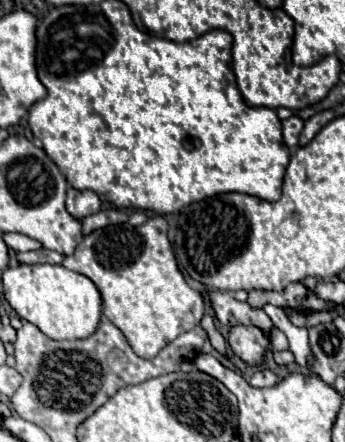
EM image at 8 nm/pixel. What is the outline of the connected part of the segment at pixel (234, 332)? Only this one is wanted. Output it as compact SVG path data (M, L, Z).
M234 326L234 328L230 328L228 344L232 346L232 350L234 350L234 354L238 358L242 358L246 364L254 366L254 364L262 362L264 350L268 348L270 340L258 328L252 328L252 326Z

